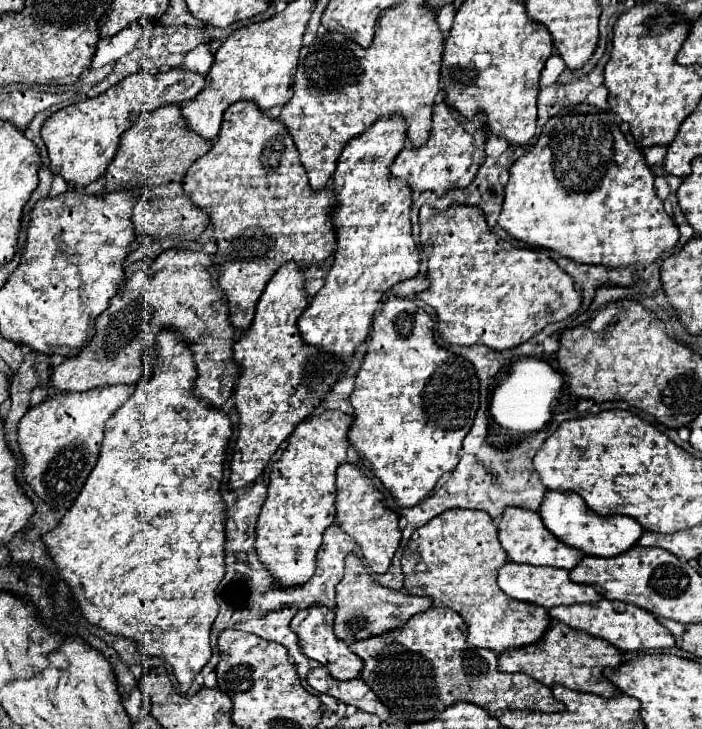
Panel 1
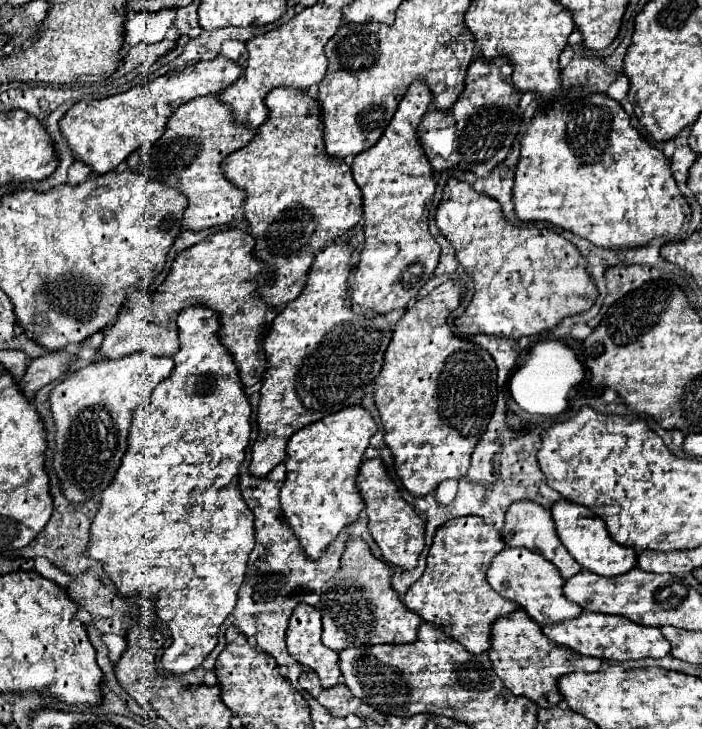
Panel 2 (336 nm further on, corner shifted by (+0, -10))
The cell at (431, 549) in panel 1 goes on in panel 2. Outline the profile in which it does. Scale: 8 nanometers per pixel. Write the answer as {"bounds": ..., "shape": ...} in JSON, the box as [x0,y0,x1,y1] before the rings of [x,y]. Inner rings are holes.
{"bounds":[404,517,518,655],"shape":[[[482,517],[450,519],[436,531],[434,543],[428,551],[426,571],[404,595],[404,605],[422,621],[440,627],[448,637],[462,643],[466,651],[476,655],[486,653],[494,619],[518,609],[518,603],[498,595],[486,581],[492,557],[504,547],[502,535]]]}

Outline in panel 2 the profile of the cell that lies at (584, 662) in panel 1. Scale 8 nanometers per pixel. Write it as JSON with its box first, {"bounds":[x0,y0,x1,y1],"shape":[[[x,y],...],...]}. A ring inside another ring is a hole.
{"bounds":[488,609,602,707],"shape":[[[524,609],[498,617],[492,625],[490,641],[492,643],[490,643],[488,655],[492,659],[496,675],[514,695],[526,697],[534,701],[538,707],[554,707],[562,701],[562,695],[558,691],[558,679],[562,675],[574,673],[574,671],[594,673],[602,667],[602,659],[578,655],[576,651],[568,651],[566,647],[546,639],[540,625],[534,623],[534,619],[530,619]]]}

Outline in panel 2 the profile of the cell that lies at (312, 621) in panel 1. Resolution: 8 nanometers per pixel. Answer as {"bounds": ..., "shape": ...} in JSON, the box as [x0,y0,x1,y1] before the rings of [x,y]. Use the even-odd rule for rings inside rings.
{"bounds":[286,603,342,687],"shape":[[[306,603],[294,607],[286,631],[288,651],[300,665],[318,673],[322,687],[334,687],[342,681],[338,653],[322,645],[320,633],[322,633],[320,611]]]}

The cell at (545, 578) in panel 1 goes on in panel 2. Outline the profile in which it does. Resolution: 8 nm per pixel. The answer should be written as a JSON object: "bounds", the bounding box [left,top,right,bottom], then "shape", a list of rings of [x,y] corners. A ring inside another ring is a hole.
{"bounds":[486,547,582,625],"shape":[[[504,547],[498,555],[494,555],[486,579],[494,591],[498,591],[502,597],[510,601],[516,601],[538,625],[562,623],[568,619],[576,619],[582,613],[582,607],[564,597],[564,579],[560,571],[554,567],[554,563],[530,549]]]}

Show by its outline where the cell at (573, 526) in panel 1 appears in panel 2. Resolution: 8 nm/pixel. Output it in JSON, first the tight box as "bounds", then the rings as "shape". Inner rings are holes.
{"bounds":[552,499,636,577],"shape":[[[560,499],[558,503],[552,505],[552,517],[556,521],[556,531],[558,537],[562,541],[562,545],[570,551],[570,555],[588,571],[596,573],[596,575],[604,575],[604,577],[614,577],[614,575],[622,575],[628,573],[630,569],[636,567],[636,551],[630,547],[622,547],[618,545],[608,529],[606,523],[594,515],[594,511],[590,511],[588,507],[582,507],[578,503]]]}

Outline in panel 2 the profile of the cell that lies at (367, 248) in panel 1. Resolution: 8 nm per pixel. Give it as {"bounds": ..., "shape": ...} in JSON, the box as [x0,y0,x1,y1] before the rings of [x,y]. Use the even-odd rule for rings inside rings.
{"bounds":[350,81,440,313],"shape":[[[414,81],[400,101],[394,119],[374,147],[352,161],[352,175],[364,199],[366,245],[350,285],[352,303],[374,313],[404,309],[432,277],[440,245],[428,231],[430,205],[434,197],[434,169],[418,143],[416,129],[432,103],[432,93],[424,81]]]}

